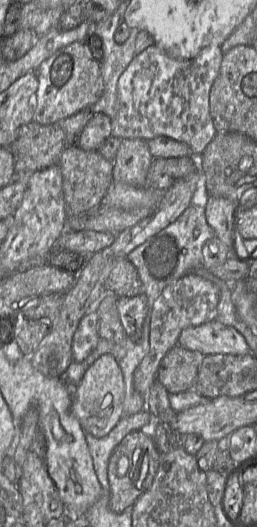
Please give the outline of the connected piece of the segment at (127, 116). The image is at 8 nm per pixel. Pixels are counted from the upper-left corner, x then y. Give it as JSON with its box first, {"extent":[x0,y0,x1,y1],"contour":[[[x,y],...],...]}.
{"extent":[111,44,223,156],"contour":[[[156,44],[135,55],[118,81],[117,111],[111,119],[112,135],[121,140],[145,141],[165,136],[187,144],[193,155],[199,156],[217,134],[210,116],[209,95],[219,74],[223,55],[221,47],[213,45],[203,48],[193,59],[180,60],[169,56]]]}

